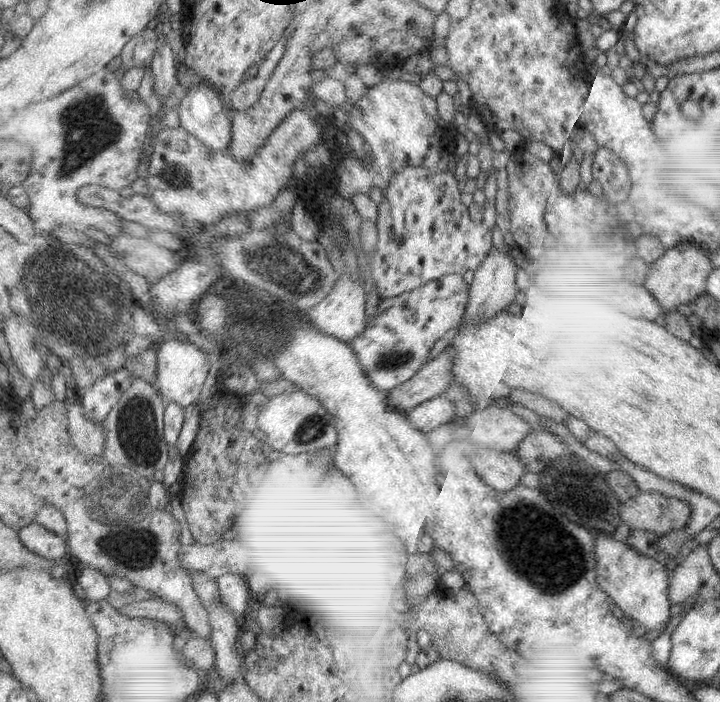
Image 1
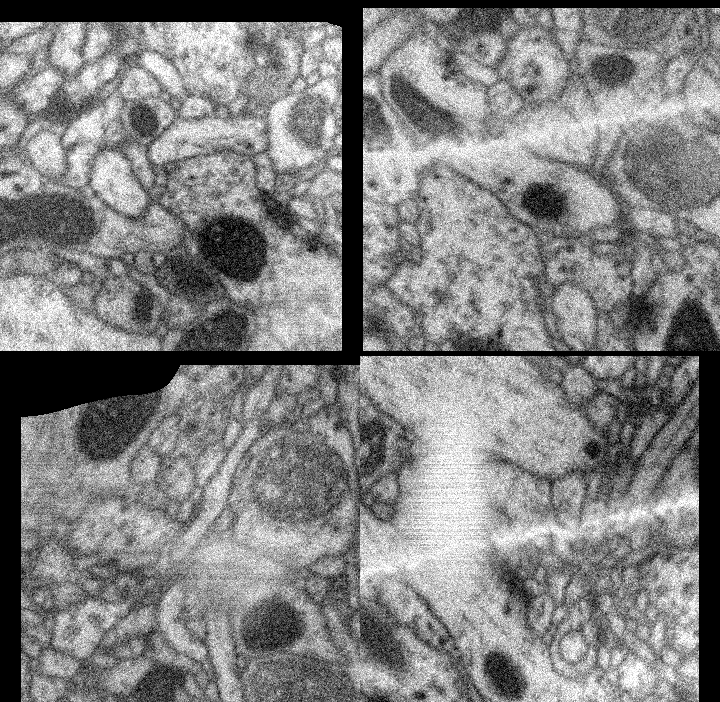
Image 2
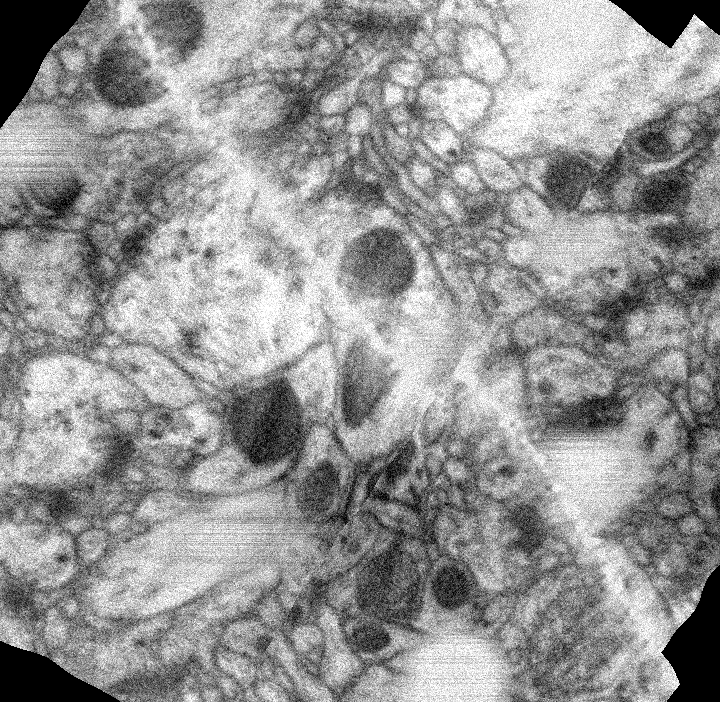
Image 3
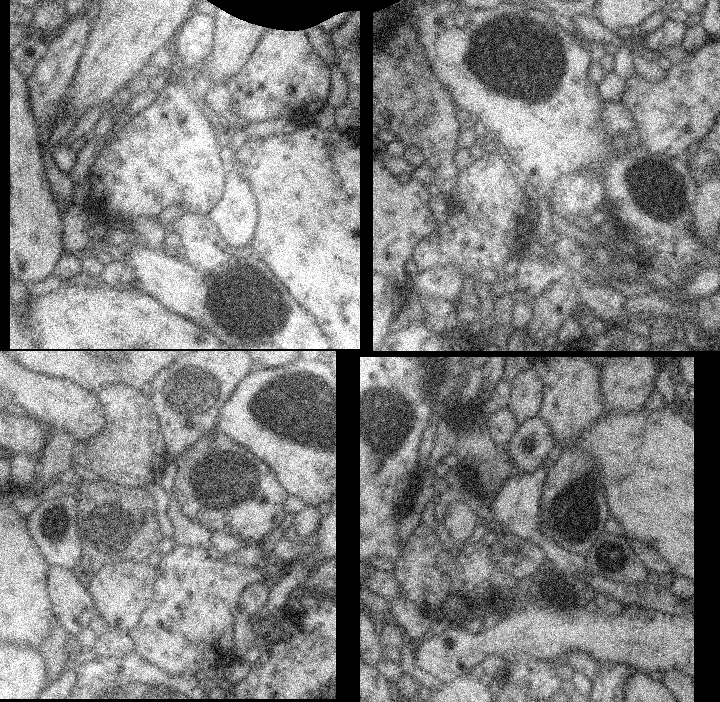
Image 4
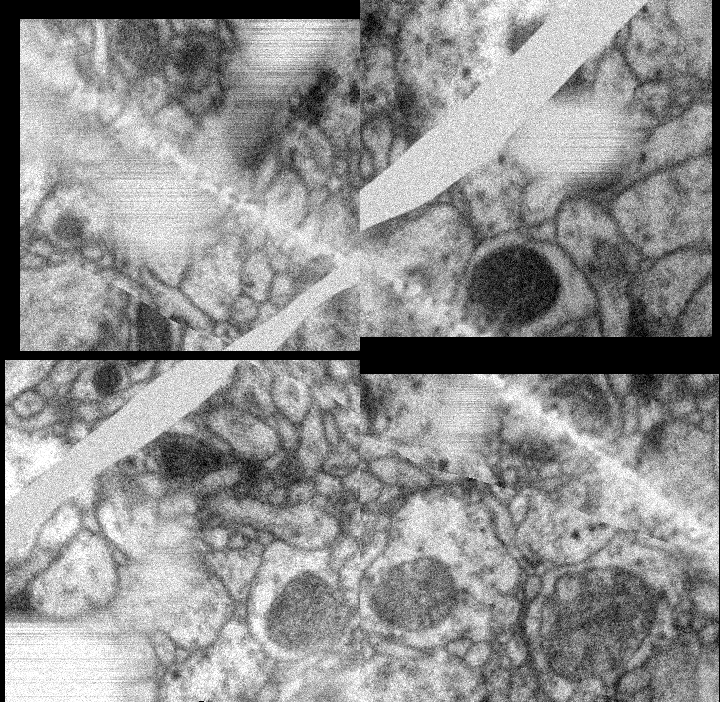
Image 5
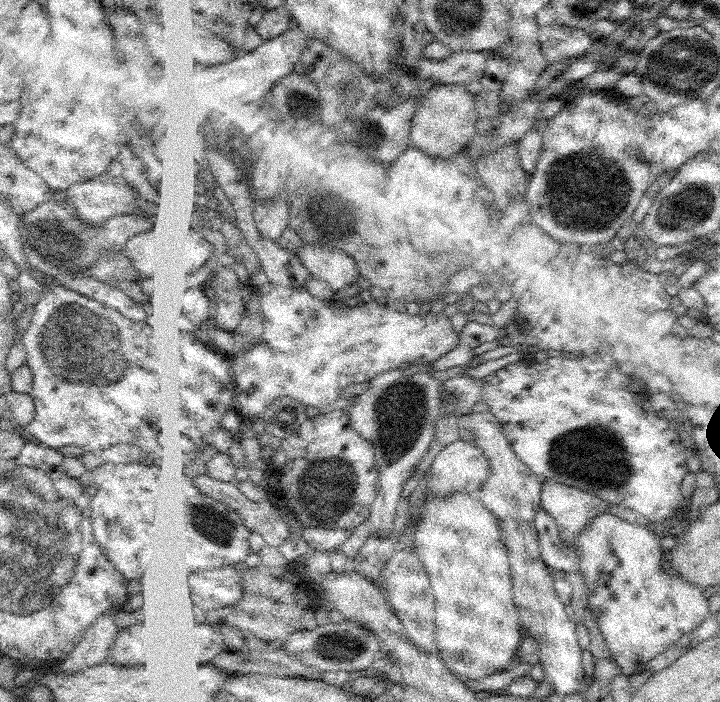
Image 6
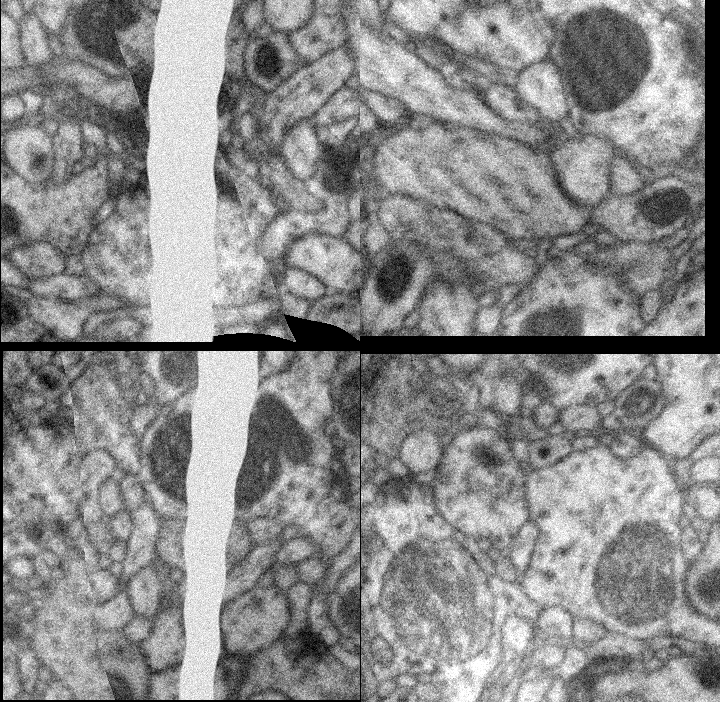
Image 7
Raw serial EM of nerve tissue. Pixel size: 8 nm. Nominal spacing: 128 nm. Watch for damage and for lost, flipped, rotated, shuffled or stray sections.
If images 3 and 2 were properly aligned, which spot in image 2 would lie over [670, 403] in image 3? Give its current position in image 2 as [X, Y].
[58, 537]

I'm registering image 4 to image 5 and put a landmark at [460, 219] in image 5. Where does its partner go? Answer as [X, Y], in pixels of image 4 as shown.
[384, 344]

